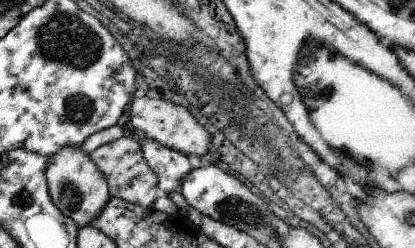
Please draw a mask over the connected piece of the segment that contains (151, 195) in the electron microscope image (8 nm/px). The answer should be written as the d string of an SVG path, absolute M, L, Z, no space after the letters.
M122 136L116 141L106 143L90 154L90 159L96 163L96 167L104 174L109 187L111 197L124 199L126 203L151 207L160 194L158 177L148 167L141 145L137 140Z

